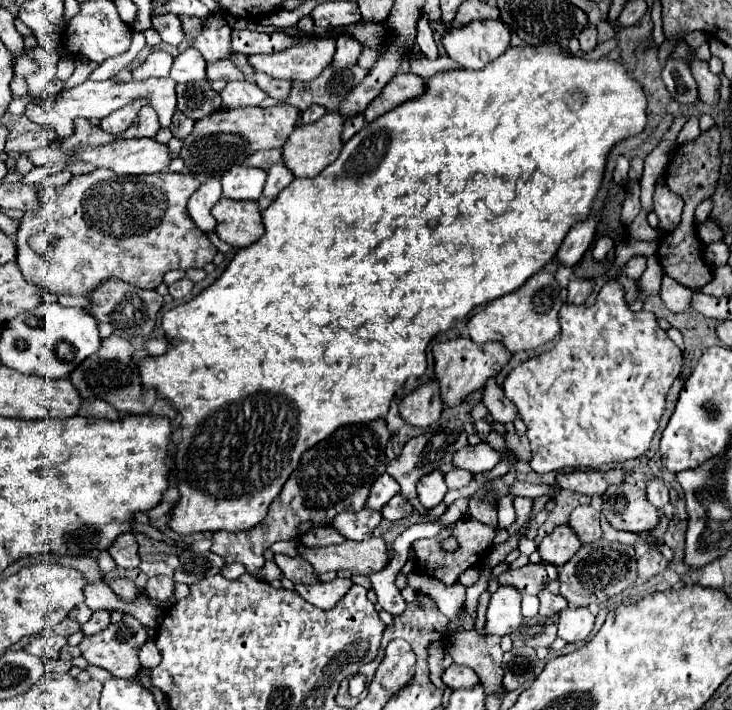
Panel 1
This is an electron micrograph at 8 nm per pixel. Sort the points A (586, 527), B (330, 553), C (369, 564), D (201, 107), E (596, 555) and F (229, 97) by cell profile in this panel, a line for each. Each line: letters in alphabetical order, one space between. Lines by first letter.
A
B C
D
E
F

